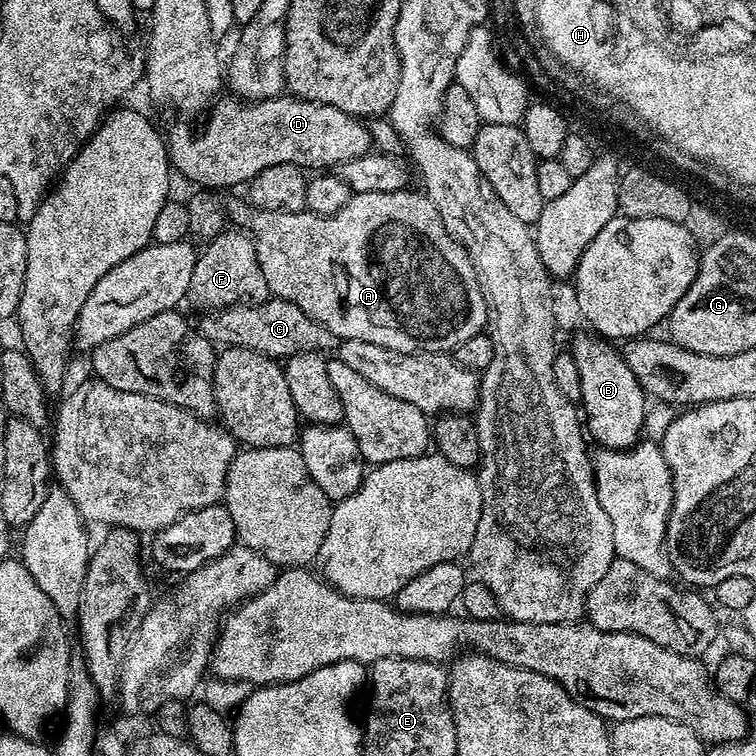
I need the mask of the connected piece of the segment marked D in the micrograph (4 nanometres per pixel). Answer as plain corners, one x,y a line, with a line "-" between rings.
228,94
211,105
207,116
204,132
192,133
184,124
176,124
166,132
171,167
196,184
192,186
204,190
243,185
262,174
262,170
279,164
293,164
305,170
332,170
373,147
363,119
338,110
338,106
299,100
291,94
251,102

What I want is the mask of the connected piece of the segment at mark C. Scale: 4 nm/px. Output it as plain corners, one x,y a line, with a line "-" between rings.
269,298
261,304
231,304
229,308
212,310
201,316
204,317
198,323
198,331
212,341
213,345
245,348
263,356
287,358
307,352
324,354
327,348
335,349
338,344
338,337
331,330
285,300

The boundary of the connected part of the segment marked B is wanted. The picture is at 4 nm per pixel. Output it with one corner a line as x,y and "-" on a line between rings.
583,331
573,338
570,351
581,379
579,403
586,417
587,435
591,439
593,436
600,448
632,448
641,439
640,431
644,428
646,393
615,343
599,334

